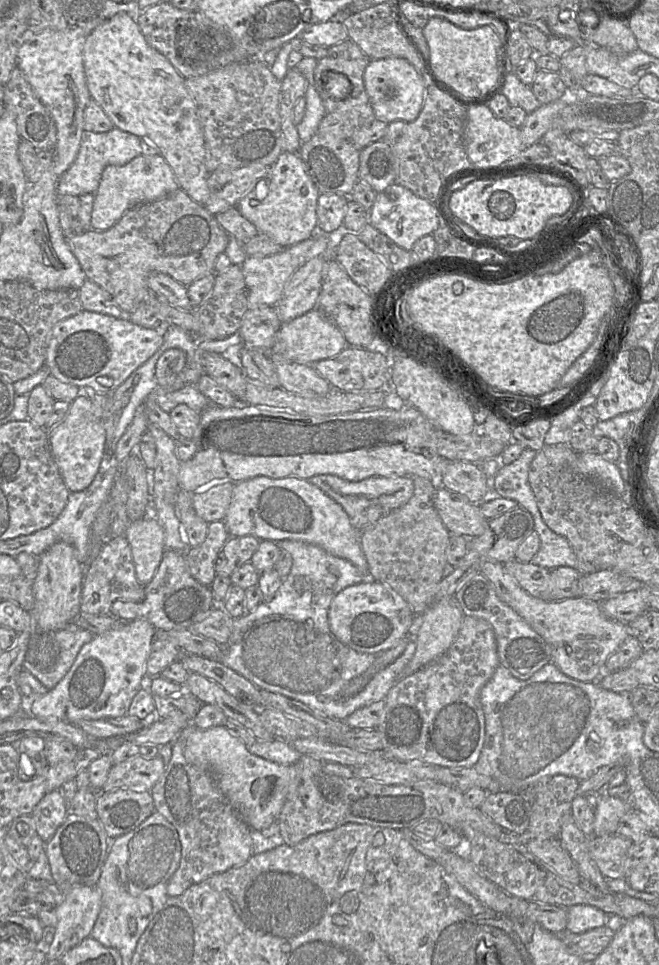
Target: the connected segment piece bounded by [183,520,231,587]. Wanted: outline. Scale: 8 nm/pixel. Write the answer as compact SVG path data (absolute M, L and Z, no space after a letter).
M223 520L212 521L206 539L183 555L190 574L201 584L211 586L217 575L216 559L230 537Z

